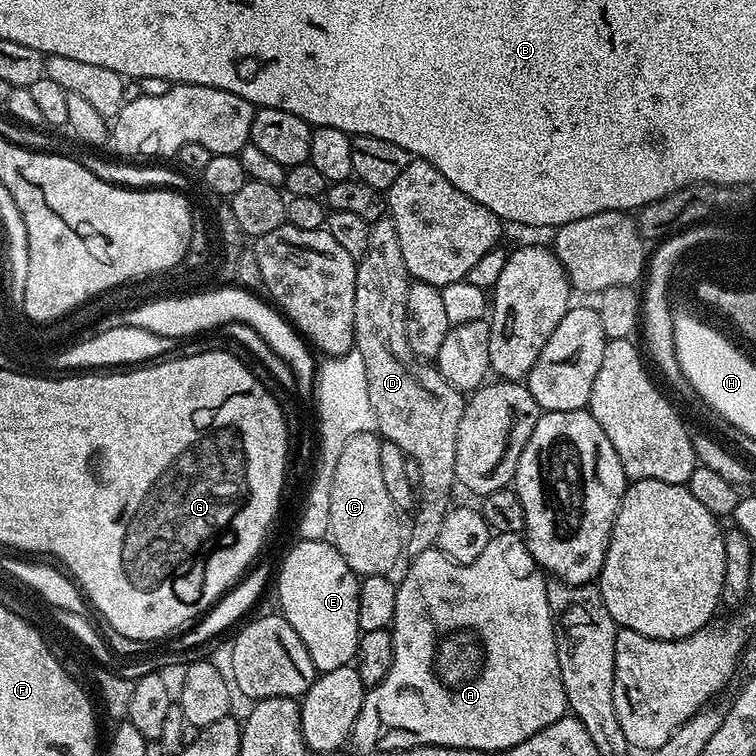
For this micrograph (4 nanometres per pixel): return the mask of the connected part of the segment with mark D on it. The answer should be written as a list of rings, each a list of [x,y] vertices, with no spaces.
[[[390,218],[371,221],[372,245],[356,266],[356,285],[354,286],[354,338],[355,351],[362,354],[366,366],[366,382],[370,390],[370,406],[374,406],[374,418],[381,437],[402,449],[405,457],[414,465],[414,472],[420,475],[420,484],[424,487],[424,496],[419,497],[415,505],[416,517],[412,520],[412,529],[406,532],[406,552],[409,557],[422,554],[436,547],[438,534],[442,534],[442,522],[446,518],[450,501],[448,495],[456,484],[454,454],[458,450],[458,422],[462,418],[465,397],[454,386],[440,376],[440,372],[431,363],[416,356],[408,345],[404,334],[406,322],[406,294],[410,277],[406,262],[402,258],[402,246],[394,238],[396,227]]]

